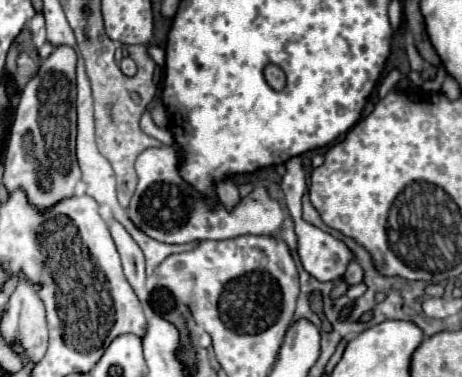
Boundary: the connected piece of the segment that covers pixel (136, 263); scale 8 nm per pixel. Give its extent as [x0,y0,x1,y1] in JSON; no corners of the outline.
[109,222,149,304]

